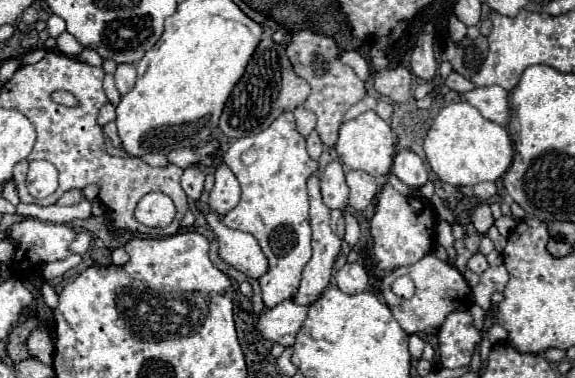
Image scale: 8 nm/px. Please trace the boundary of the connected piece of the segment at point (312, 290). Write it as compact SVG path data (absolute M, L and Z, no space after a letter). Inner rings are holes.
M311 176L309 182L309 202L311 202L311 210L309 210L309 218L311 218L311 228L313 228L313 256L311 260L305 264L305 270L303 270L303 280L301 280L301 286L295 294L295 302L297 304L313 304L321 294L323 290L329 286L329 280L331 280L331 270L333 270L333 262L337 258L337 254L341 252L341 240L335 236L335 232L329 228L329 214L331 210L323 204L321 200L321 192L319 192L319 178L317 176Z

